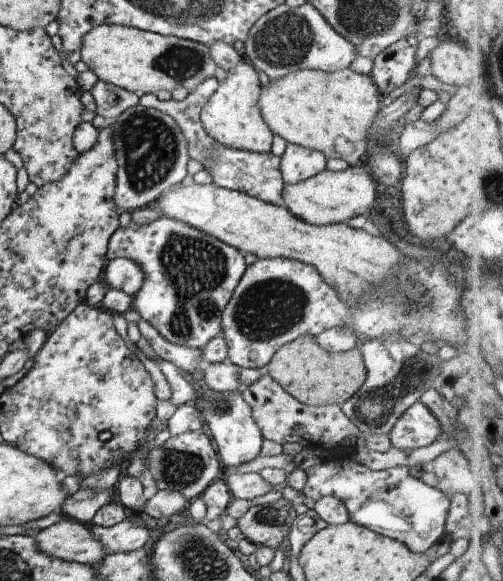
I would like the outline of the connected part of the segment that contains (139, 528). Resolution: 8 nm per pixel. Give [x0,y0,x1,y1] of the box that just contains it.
[89,520,151,554]

